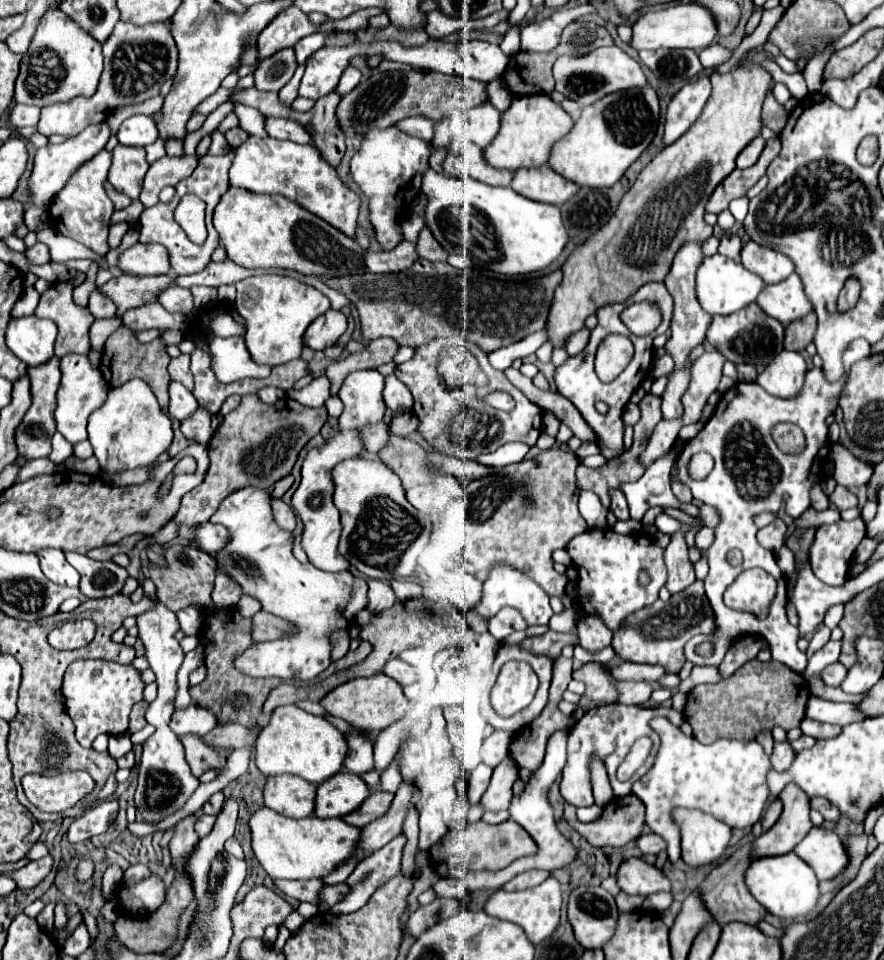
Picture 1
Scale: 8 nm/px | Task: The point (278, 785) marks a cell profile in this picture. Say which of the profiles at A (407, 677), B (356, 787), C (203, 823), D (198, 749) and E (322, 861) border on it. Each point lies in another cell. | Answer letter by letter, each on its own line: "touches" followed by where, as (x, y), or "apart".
A: apart
B: touches (315, 799)
C: apart
D: apart
E: touches (287, 815)

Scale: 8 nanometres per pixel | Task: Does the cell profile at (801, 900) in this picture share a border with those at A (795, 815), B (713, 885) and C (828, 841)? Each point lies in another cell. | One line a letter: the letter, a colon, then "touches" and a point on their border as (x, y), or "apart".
A: touches (773, 856)
B: touches (748, 888)
C: touches (807, 863)

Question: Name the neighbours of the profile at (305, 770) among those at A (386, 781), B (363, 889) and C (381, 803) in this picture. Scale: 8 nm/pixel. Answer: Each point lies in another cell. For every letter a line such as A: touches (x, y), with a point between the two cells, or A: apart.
A: apart
B: apart
C: apart

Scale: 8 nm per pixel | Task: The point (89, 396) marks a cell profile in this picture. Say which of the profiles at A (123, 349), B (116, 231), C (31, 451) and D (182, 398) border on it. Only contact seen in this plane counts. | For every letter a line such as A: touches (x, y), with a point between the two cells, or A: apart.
A: touches (103, 376)
B: apart
C: touches (56, 395)
D: apart

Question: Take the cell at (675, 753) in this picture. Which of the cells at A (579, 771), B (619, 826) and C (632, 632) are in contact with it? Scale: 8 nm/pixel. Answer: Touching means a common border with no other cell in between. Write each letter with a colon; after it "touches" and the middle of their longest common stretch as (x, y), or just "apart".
A: touches (658, 746)
B: touches (643, 804)
C: apart

